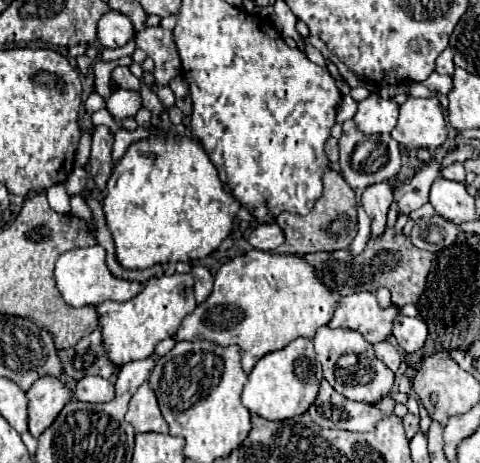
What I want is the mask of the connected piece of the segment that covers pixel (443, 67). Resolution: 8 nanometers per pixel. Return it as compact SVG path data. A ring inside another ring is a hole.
M446 48L438 58L436 58L436 72L438 74L452 74L454 72L454 62L452 62L452 50Z

